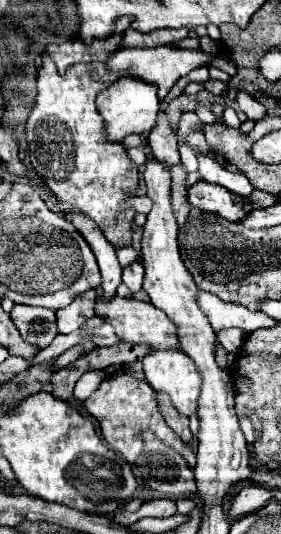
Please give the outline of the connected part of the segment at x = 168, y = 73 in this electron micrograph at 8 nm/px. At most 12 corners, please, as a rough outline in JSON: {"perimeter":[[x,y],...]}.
{"perimeter":[[173,46],[123,48],[107,70],[158,87],[173,84],[211,56]]}

